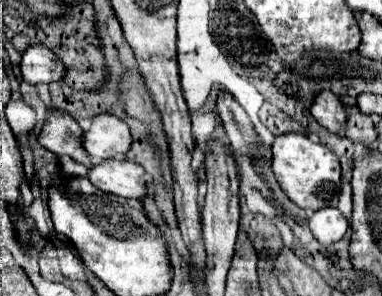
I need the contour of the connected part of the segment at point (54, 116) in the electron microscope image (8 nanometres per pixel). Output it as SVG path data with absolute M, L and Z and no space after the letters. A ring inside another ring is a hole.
M54 107L46 111L46 123L38 133L38 143L56 155L68 155L86 167L92 167L88 153L82 149L82 129L66 111Z

